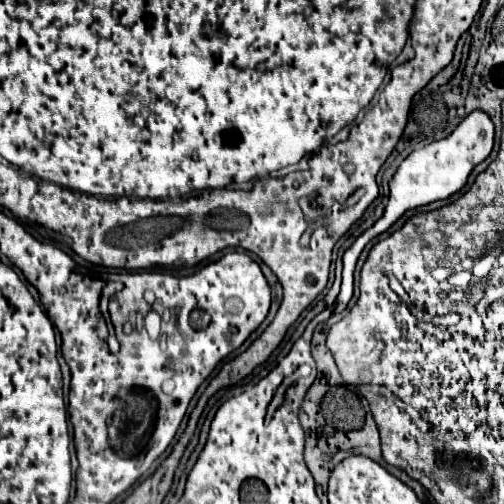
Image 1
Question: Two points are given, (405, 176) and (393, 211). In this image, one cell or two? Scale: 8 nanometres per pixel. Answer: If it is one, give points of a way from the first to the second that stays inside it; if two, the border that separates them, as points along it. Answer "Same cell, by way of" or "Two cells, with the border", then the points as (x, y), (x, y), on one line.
Same cell, by way of (401, 194)

